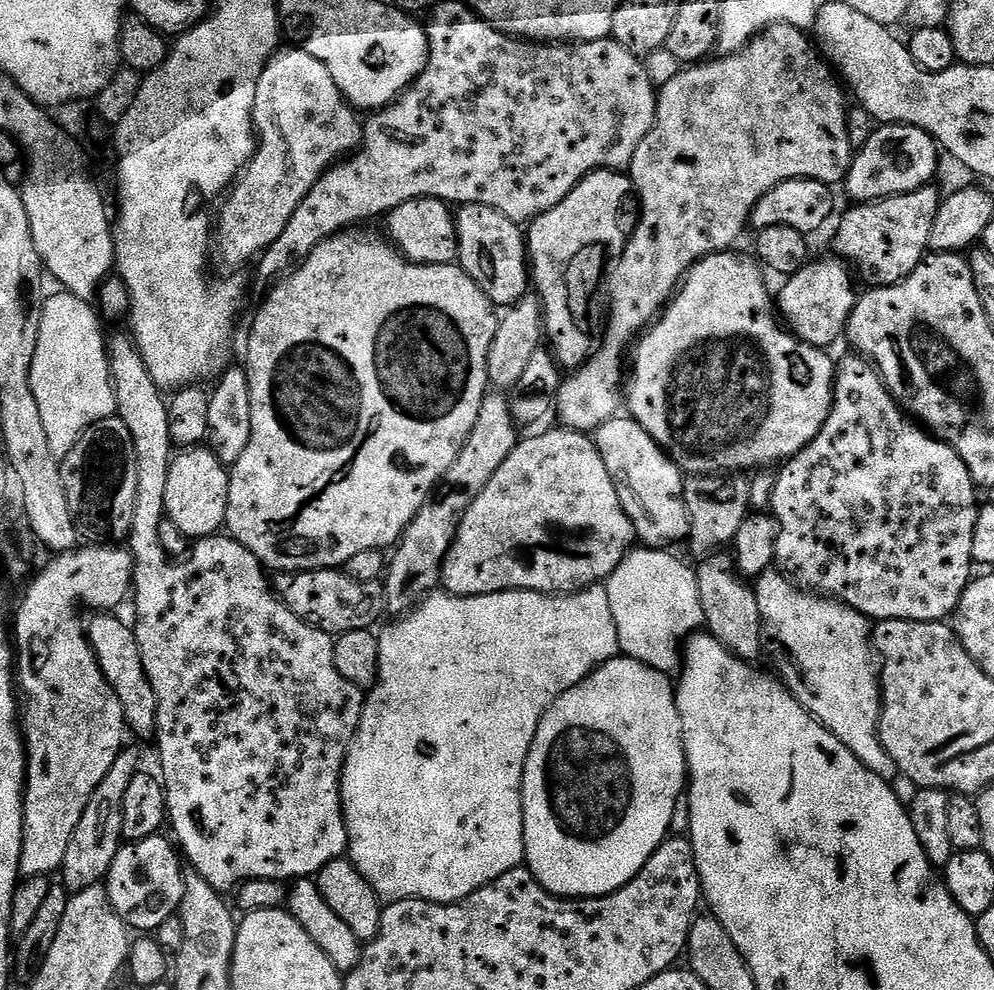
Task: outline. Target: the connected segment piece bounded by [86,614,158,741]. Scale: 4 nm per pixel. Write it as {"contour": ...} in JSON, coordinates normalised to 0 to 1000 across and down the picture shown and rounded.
{"contour":[[[93,620],[88,623],[87,637],[89,647],[99,665],[99,673],[111,689],[111,697],[119,701],[119,709],[123,709],[123,721],[130,740],[133,739],[141,747],[152,748],[157,742],[157,726],[159,725],[159,705],[155,701],[155,693],[151,693],[151,685],[147,681],[147,673],[143,673],[143,661],[139,657],[139,644],[132,629],[124,630],[117,620]]]}

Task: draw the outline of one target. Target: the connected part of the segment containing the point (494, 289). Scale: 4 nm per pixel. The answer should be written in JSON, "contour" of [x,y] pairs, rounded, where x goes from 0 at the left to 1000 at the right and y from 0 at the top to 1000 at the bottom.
{"contour":[[[465,206],[458,211],[461,267],[496,308],[516,309],[533,295],[533,268],[529,234],[509,216],[484,206]]]}

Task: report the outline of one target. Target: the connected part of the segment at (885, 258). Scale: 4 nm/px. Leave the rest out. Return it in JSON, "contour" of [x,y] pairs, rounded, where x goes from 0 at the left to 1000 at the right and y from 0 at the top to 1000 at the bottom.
{"contour":[[[931,188],[890,202],[862,205],[845,222],[840,258],[856,268],[873,289],[902,287],[931,262],[947,201],[948,194],[942,188]]]}

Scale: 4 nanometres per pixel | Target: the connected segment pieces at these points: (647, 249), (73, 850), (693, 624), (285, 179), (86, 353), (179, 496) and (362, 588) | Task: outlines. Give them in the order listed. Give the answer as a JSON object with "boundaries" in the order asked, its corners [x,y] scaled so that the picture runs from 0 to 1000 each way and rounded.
{"boundaries":[[[[776,24],[774,28],[763,33],[758,40],[752,41],[747,47],[745,53],[740,53],[737,57],[728,57],[725,61],[716,59],[711,63],[689,68],[682,76],[676,77],[674,83],[663,86],[660,99],[660,122],[654,135],[650,135],[650,139],[646,139],[646,147],[642,147],[642,152],[638,152],[638,160],[634,167],[636,188],[639,197],[641,199],[644,197],[644,223],[641,224],[637,234],[635,231],[634,237],[623,256],[623,259],[625,258],[624,264],[621,267],[619,264],[615,268],[614,278],[610,283],[610,291],[612,287],[612,328],[608,331],[608,348],[605,352],[603,348],[582,372],[564,383],[563,393],[559,399],[558,423],[563,423],[560,425],[572,436],[596,438],[608,427],[625,419],[626,397],[630,392],[630,357],[637,351],[641,340],[671,311],[673,303],[680,298],[688,280],[703,263],[708,263],[720,255],[733,254],[739,247],[736,245],[747,236],[748,229],[751,231],[754,229],[759,208],[763,208],[763,204],[768,198],[775,196],[775,192],[779,192],[779,188],[792,182],[825,182],[831,187],[841,188],[841,185],[844,182],[846,185],[852,179],[854,172],[857,171],[859,151],[853,134],[855,109],[854,106],[849,106],[850,90],[847,88],[846,82],[839,76],[838,70],[831,64],[828,56],[819,47],[814,33],[794,24]]],[[[133,754],[126,755],[119,762],[115,774],[111,774],[111,782],[103,786],[99,798],[91,802],[91,810],[87,814],[87,822],[82,822],[82,830],[78,830],[78,838],[74,838],[74,846],[70,846],[70,855],[66,855],[66,867],[58,882],[63,896],[75,903],[88,897],[98,896],[106,888],[119,863],[125,843],[123,842],[123,810],[127,806],[127,798],[131,795],[131,786],[135,786],[141,772],[141,760]]],[[[637,553],[629,557],[626,568],[620,571],[617,578],[612,579],[610,587],[614,616],[618,619],[618,632],[622,636],[624,659],[633,667],[641,667],[669,681],[676,681],[676,678],[679,680],[685,674],[686,652],[693,642],[703,639],[709,633],[700,574],[687,570],[678,559],[676,556]]],[[[286,46],[279,51],[270,64],[266,66],[264,71],[264,79],[260,79],[260,87],[256,95],[256,111],[254,112],[254,128],[258,130],[259,147],[258,154],[254,158],[254,163],[245,169],[244,174],[238,178],[233,189],[229,191],[227,197],[224,199],[225,207],[221,210],[221,218],[219,214],[219,221],[215,226],[215,263],[222,267],[225,271],[233,271],[229,273],[241,273],[245,266],[255,259],[261,260],[265,255],[279,242],[284,232],[288,232],[288,228],[292,225],[292,220],[296,220],[296,212],[300,212],[300,208],[304,204],[304,200],[308,200],[308,196],[312,196],[312,192],[326,174],[330,173],[335,166],[339,165],[343,160],[349,160],[355,154],[361,151],[365,139],[366,131],[364,128],[364,121],[359,110],[355,109],[346,97],[340,91],[340,87],[336,83],[336,79],[332,79],[332,71],[328,71],[328,67],[324,67],[324,63],[320,63],[320,59],[315,59],[312,55],[308,55],[304,49],[297,46]]],[[[56,293],[56,296],[53,297],[52,300],[45,302],[43,304],[41,313],[40,313],[40,332],[38,333],[38,349],[34,354],[34,366],[32,367],[32,373],[30,374],[30,386],[32,387],[32,393],[34,394],[34,402],[38,402],[38,414],[42,414],[42,430],[46,430],[46,442],[50,442],[50,455],[54,459],[54,463],[59,466],[63,466],[66,463],[66,459],[70,459],[70,455],[72,452],[76,449],[78,446],[78,442],[82,437],[88,434],[91,430],[95,430],[95,426],[103,426],[107,422],[111,422],[112,420],[117,419],[117,399],[115,398],[115,394],[113,393],[113,379],[111,378],[111,370],[109,369],[109,348],[107,346],[107,339],[104,339],[103,336],[101,336],[101,323],[102,320],[99,318],[97,320],[97,315],[95,312],[93,312],[94,308],[90,306],[88,303],[84,303],[82,301],[78,301],[74,297],[70,297],[69,295],[65,295],[63,293]]],[[[198,451],[182,456],[171,471],[171,483],[167,483],[165,521],[194,546],[216,542],[229,523],[230,484],[230,474],[219,467],[212,453]]],[[[321,574],[315,578],[279,581],[276,586],[276,597],[292,617],[300,620],[300,624],[304,624],[310,630],[315,630],[317,634],[323,634],[325,638],[334,639],[335,643],[344,642],[346,639],[356,636],[377,635],[382,621],[385,623],[388,618],[385,589],[360,588],[355,582],[350,581],[349,577],[337,574]]]]}

